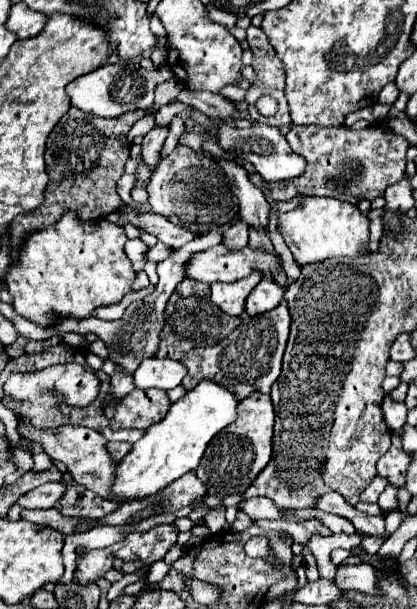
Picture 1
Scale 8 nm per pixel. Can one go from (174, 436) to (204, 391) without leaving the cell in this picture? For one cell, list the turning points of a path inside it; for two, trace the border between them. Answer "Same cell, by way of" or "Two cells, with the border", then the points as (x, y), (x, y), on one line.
Same cell, by way of (192, 417)

